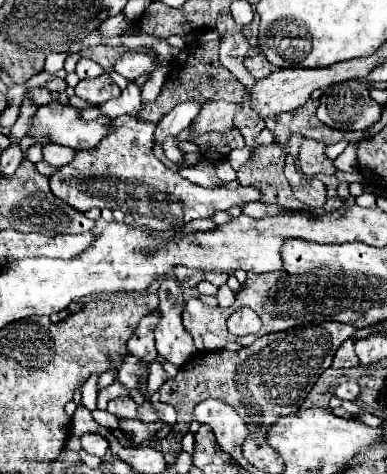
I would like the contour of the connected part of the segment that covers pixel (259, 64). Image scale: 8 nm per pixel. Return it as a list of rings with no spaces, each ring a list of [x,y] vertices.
[[[258,54],[258,56],[254,56],[254,58],[246,58],[246,60],[244,60],[244,68],[246,68],[256,80],[260,80],[260,78],[264,78],[264,76],[268,76],[268,74],[279,70],[276,66],[268,64],[262,54]]]

